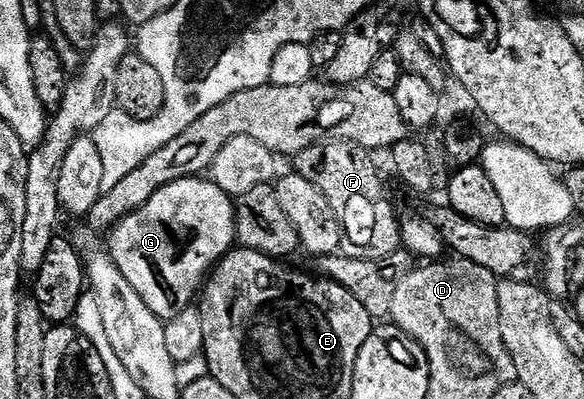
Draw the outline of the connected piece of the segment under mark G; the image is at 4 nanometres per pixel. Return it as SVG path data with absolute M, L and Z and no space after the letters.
M192 176L176 180L163 186L151 202L120 220L109 238L108 251L123 278L131 282L149 309L162 322L167 322L194 303L211 269L234 247L237 239L235 200L212 179Z

